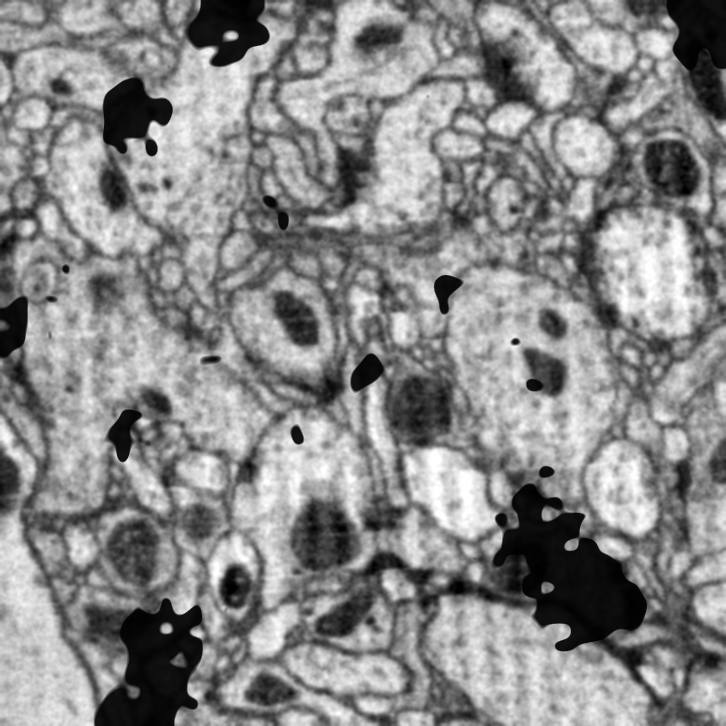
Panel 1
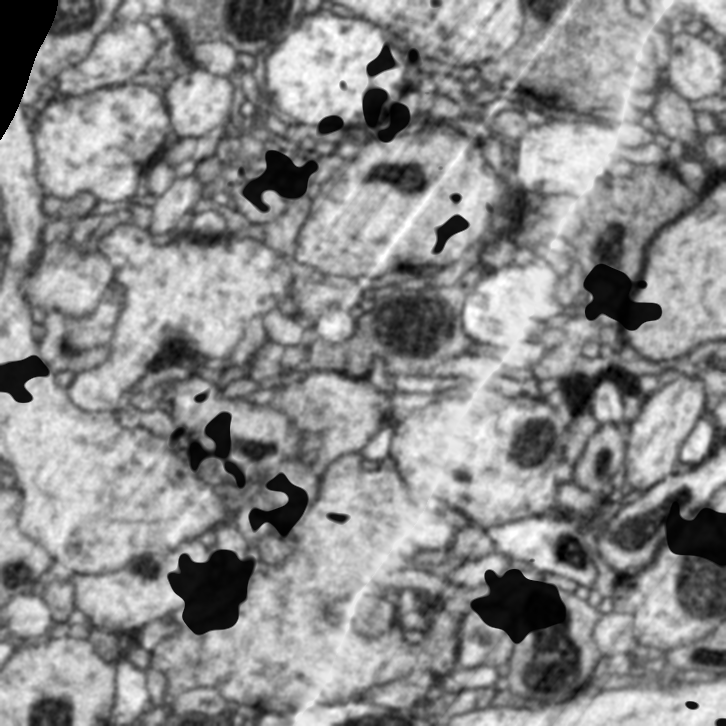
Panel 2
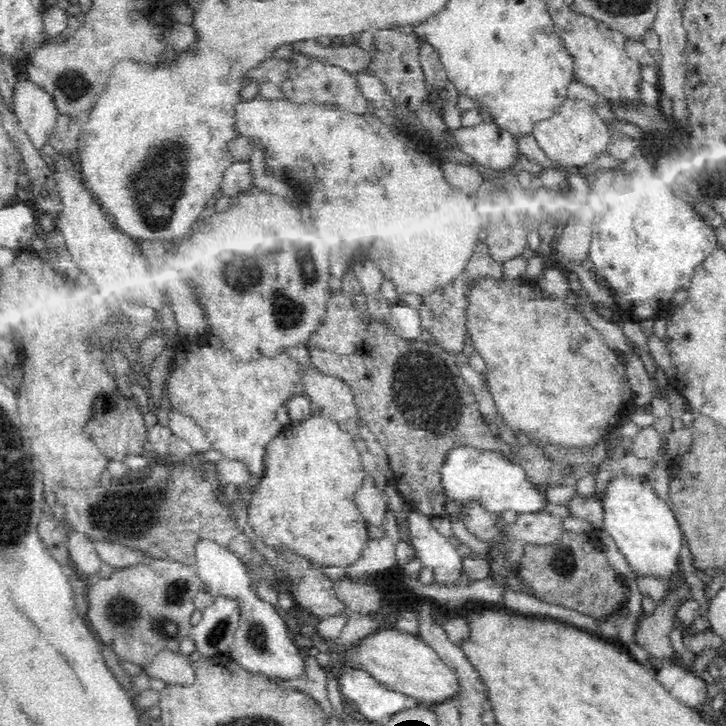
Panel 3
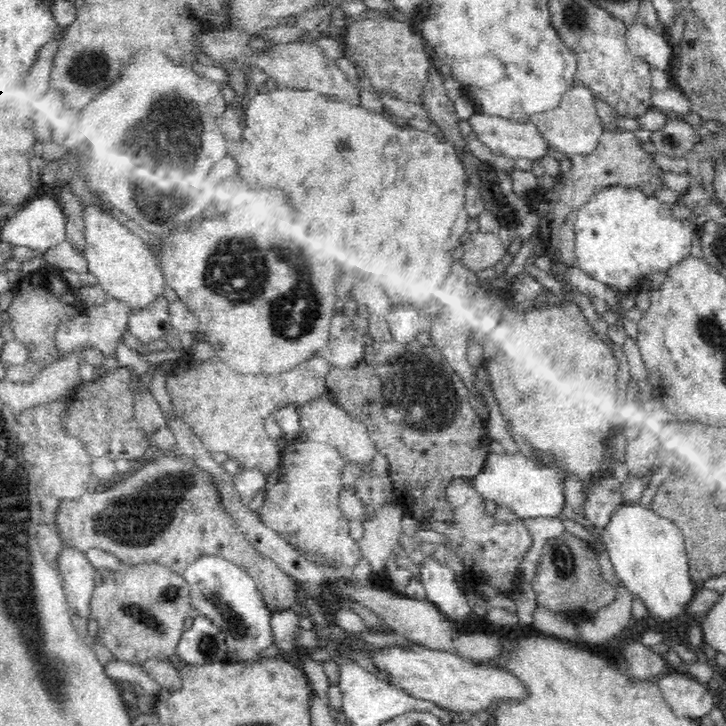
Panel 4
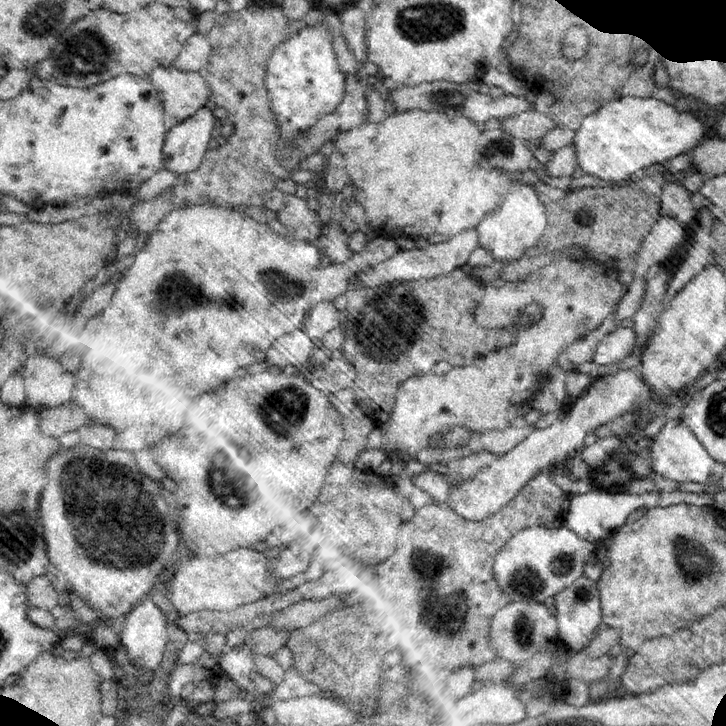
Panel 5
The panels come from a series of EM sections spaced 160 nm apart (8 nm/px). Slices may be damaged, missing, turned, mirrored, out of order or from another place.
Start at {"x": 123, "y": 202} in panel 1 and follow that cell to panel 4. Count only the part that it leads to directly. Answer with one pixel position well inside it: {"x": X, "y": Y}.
{"x": 126, "y": 268}

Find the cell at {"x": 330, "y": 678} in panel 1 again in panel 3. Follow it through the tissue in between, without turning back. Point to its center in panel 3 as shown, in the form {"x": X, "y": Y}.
{"x": 403, "y": 662}

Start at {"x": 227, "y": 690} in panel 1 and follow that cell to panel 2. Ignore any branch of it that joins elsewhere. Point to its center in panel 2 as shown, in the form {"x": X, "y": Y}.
{"x": 630, "y": 541}

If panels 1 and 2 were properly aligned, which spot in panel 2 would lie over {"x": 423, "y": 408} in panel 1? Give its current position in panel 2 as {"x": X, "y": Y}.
{"x": 419, "y": 323}

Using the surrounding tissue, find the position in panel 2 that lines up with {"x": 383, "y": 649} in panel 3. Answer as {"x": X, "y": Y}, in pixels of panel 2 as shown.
{"x": 647, "y": 423}

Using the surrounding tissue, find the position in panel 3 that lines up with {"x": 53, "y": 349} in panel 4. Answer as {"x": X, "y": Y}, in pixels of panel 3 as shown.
{"x": 55, "y": 342}

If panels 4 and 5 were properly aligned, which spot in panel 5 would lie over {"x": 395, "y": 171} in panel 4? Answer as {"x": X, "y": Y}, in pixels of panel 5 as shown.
{"x": 186, "y": 270}

